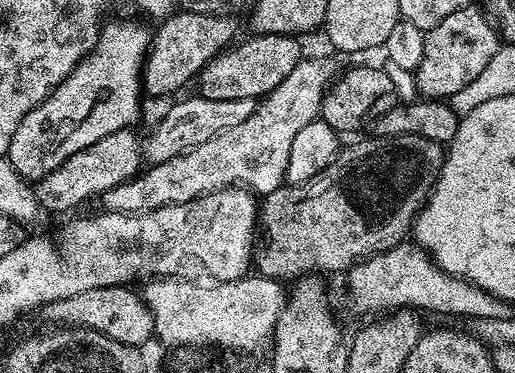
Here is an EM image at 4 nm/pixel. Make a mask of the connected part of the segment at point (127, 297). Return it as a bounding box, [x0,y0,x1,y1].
[43,285,154,347]

